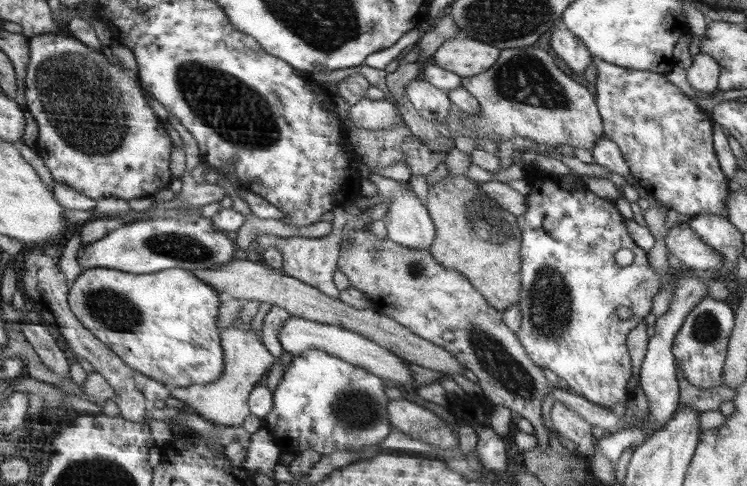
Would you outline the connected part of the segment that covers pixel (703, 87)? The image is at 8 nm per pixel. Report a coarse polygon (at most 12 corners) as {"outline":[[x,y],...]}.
{"outline":[[704,53],[692,58],[688,82],[712,95],[721,76],[718,61]]}

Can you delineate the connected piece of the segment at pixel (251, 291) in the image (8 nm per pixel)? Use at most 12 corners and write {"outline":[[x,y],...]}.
{"outline":[[244,257],[192,273],[223,296],[340,325],[418,366],[462,374],[448,350]]}

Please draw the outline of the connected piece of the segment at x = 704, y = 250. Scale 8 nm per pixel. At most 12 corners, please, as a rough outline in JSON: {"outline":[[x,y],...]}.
{"outline":[[689,223],[664,235],[667,249],[688,268],[714,271],[724,258]]}

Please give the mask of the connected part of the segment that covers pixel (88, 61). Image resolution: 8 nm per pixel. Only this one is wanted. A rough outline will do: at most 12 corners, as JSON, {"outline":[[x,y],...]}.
{"outline":[[69,34],[28,41],[53,180],[95,200],[169,188],[137,74]]}

